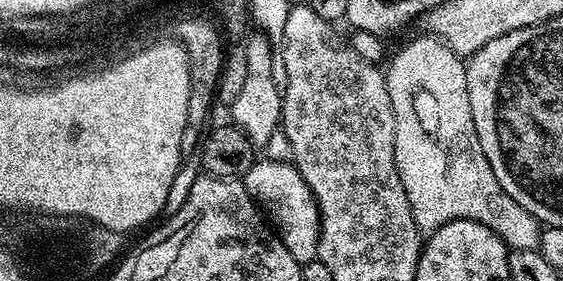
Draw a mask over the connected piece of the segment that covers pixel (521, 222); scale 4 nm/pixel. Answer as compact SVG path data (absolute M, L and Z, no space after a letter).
M432 34L423 35L418 37L417 40L410 41L392 61L389 59L387 61L387 64L389 63L388 68L386 67L390 102L392 103L394 122L396 123L394 162L398 170L398 178L402 178L402 186L406 190L406 198L410 202L410 210L412 211L416 227L420 229L421 233L430 234L451 220L477 220L482 222L482 226L490 226L490 230L494 230L494 234L502 237L505 244L509 246L515 246L522 250L539 249L542 231L540 221L535 220L526 210L522 210L522 206L518 206L518 202L514 202L514 198L510 198L510 194L506 194L506 190L502 190L502 186L498 186L498 178L494 178L494 170L490 166L490 162L486 162L486 154L482 154L482 142L478 142L478 130L474 130L474 114L470 110L470 94L466 90L465 61L457 56L454 50L450 50L450 46L443 39L437 38Z

